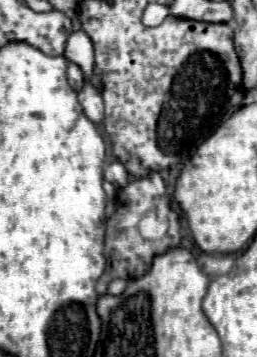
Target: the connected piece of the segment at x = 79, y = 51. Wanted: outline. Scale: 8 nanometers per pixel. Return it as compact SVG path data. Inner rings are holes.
M79 30L79 32L73 32L67 40L67 46L65 46L65 58L69 62L75 62L83 74L85 74L85 80L89 80L93 76L93 42L91 38Z

